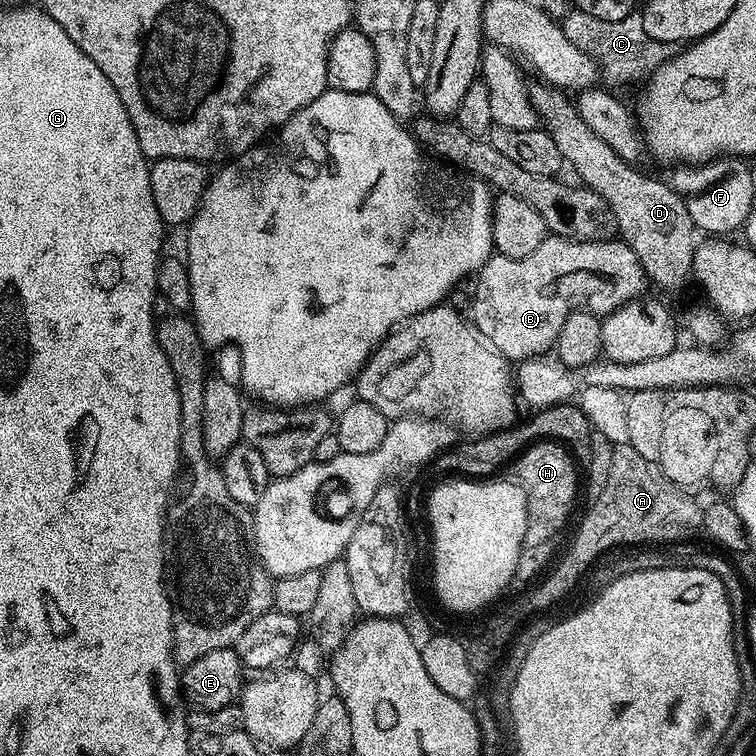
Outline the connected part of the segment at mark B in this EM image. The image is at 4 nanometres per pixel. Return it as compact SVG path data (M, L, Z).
M545 236L542 246L526 258L511 260L493 254L475 275L476 288L468 304L466 316L477 332L509 362L519 362L530 356L545 355L555 345L562 322L577 310L587 309L603 318L626 302L645 295L646 277L634 250L619 238L607 240L568 240L565 236Z

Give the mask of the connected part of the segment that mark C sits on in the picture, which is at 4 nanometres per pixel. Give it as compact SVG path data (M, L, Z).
M571 10L562 16L562 27L566 38L578 46L586 55L595 60L596 67L612 80L628 80L634 76L647 77L655 72L658 66L665 64L670 55L669 45L658 42L646 34L643 15L633 14L618 22L594 18L579 10Z

